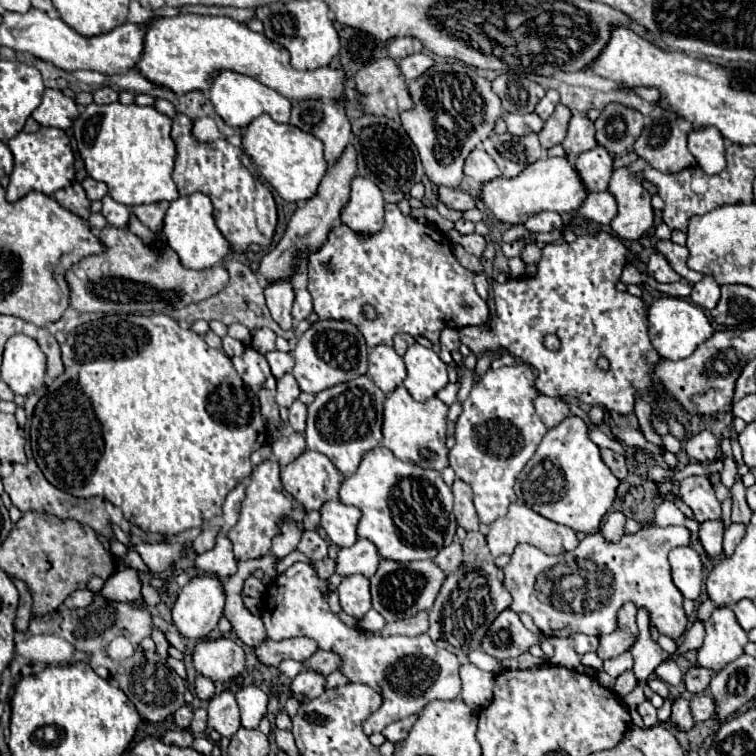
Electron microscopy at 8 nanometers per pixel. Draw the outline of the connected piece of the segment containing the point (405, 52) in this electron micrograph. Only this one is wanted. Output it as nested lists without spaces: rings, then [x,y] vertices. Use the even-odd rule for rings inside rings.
[[[394,38],[390,48],[388,48],[388,54],[392,60],[402,60],[406,56],[410,56],[414,50],[412,50],[412,38]]]

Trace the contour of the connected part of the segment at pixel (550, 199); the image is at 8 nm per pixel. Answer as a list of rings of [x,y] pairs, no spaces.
[[[540,158],[534,164],[528,164],[514,178],[500,176],[480,186],[480,200],[492,216],[504,224],[524,224],[532,214],[542,210],[552,210],[558,214],[574,212],[584,198],[584,186],[580,186],[580,178],[576,178],[576,170],[572,170],[568,158]]]

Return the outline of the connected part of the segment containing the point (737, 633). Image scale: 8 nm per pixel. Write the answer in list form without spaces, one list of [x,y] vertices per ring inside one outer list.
[[[730,608],[714,610],[706,622],[704,644],[698,650],[698,664],[714,672],[742,656],[748,642],[748,632],[742,630]]]

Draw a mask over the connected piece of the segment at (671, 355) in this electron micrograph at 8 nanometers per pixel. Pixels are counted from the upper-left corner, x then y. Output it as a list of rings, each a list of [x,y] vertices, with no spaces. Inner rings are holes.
[[[662,296],[662,298],[654,300],[648,306],[646,318],[648,318],[650,342],[652,342],[654,350],[660,354],[660,358],[664,358],[664,360],[688,358],[696,350],[696,346],[700,346],[706,338],[710,338],[714,334],[714,328],[710,324],[710,320],[706,318],[704,310],[700,310],[698,306],[690,304],[684,298]]]

